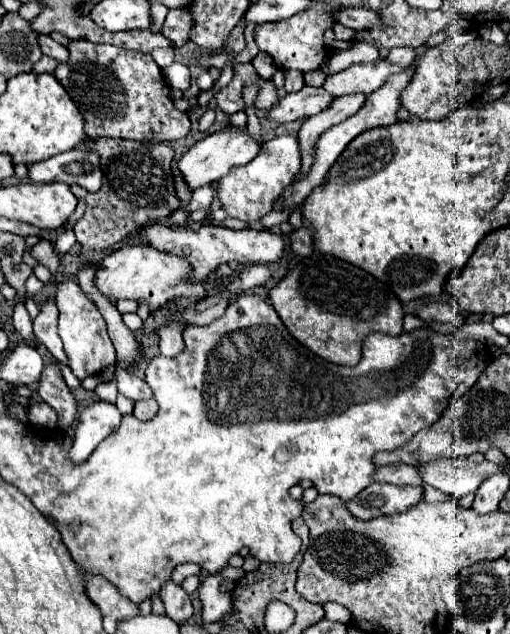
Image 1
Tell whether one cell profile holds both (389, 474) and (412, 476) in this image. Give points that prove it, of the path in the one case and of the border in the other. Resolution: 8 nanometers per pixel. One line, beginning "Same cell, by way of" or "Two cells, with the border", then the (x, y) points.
Same cell, by way of (401, 473)

